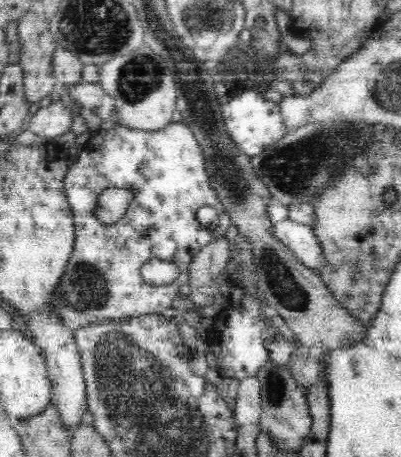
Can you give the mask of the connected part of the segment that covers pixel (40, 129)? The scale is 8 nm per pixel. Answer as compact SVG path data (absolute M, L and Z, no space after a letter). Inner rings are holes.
M49 104L36 109L27 129L30 133L53 141L56 137L62 137L64 133L71 131L72 119L74 119L74 115L70 108L52 109L52 104Z

